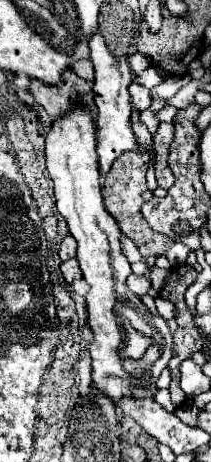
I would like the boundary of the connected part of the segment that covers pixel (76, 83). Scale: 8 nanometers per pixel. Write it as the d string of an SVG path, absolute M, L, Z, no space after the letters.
M67 68L61 74L61 82L55 86L43 84L35 78L31 78L29 84L29 92L35 98L37 104L41 104L47 114L51 114L51 118L59 118L59 114L63 114L65 110L69 110L69 106L75 106L77 102L83 104L91 104L89 108L95 110L93 106L93 82L79 78L71 68Z

